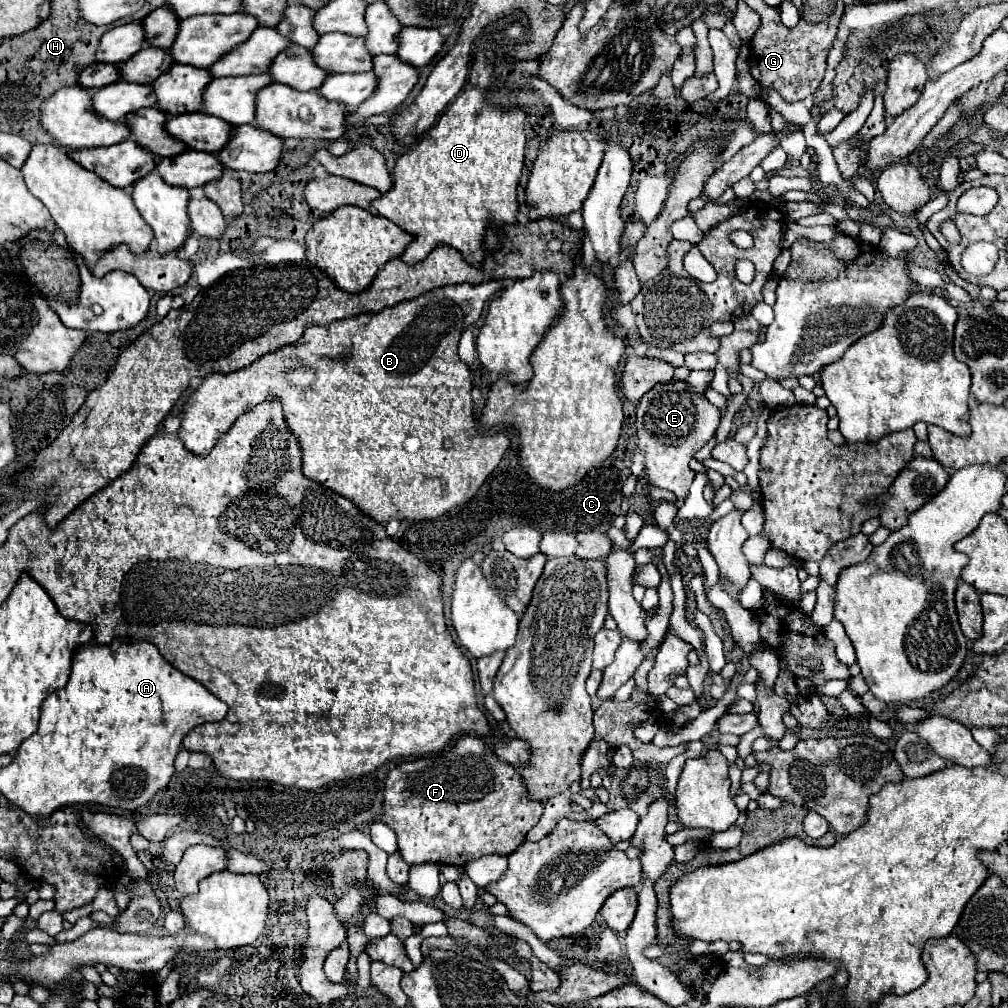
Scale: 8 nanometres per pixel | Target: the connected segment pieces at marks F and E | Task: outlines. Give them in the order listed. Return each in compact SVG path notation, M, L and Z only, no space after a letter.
M464 734L458 742L440 754L400 762L390 770L384 788L382 822L396 832L398 850L408 864L452 864L464 868L470 860L488 854L512 854L526 838L528 830L540 820L542 804L528 800L516 768L498 758L478 736Z
M670 382L668 386L656 386L644 394L636 406L636 436L638 448L644 454L644 468L652 486L666 488L676 494L676 506L688 496L688 488L694 480L690 460L694 454L714 436L720 424L720 410L712 406L704 396L692 394L686 382Z

